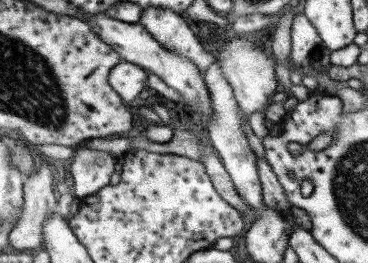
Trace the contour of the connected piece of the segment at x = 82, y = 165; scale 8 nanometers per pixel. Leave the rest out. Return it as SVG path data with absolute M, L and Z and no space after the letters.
M80 148L71 165L74 194L80 200L109 185L121 158L107 151Z

